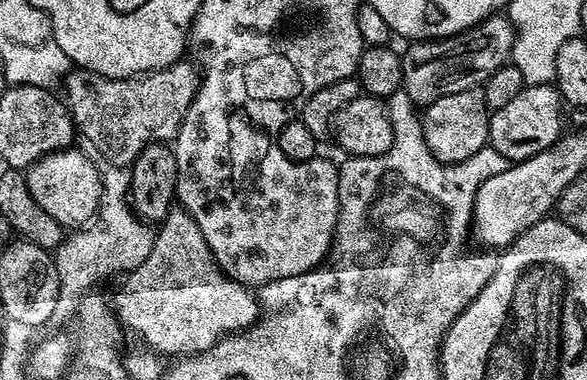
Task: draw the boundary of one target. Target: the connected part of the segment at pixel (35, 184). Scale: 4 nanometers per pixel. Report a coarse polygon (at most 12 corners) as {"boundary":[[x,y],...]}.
{"boundary":[[54,151],[25,172],[32,197],[64,229],[104,198],[84,152]]}

